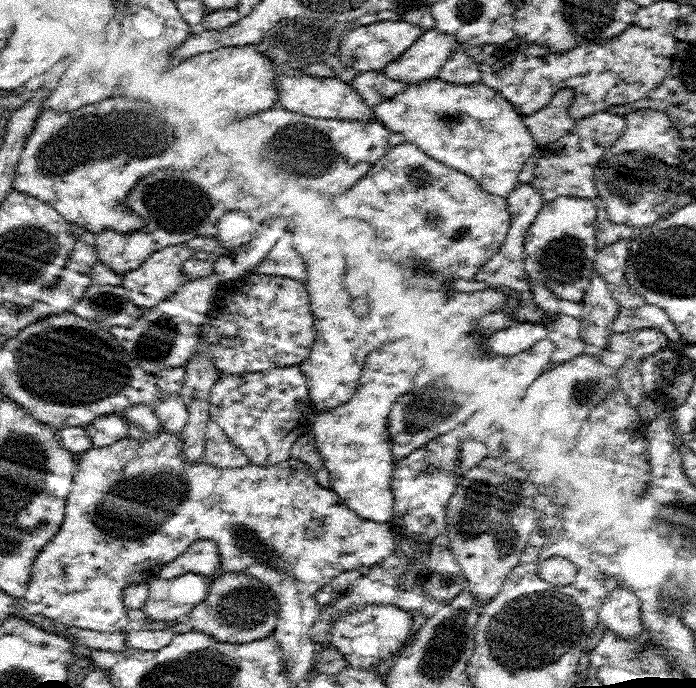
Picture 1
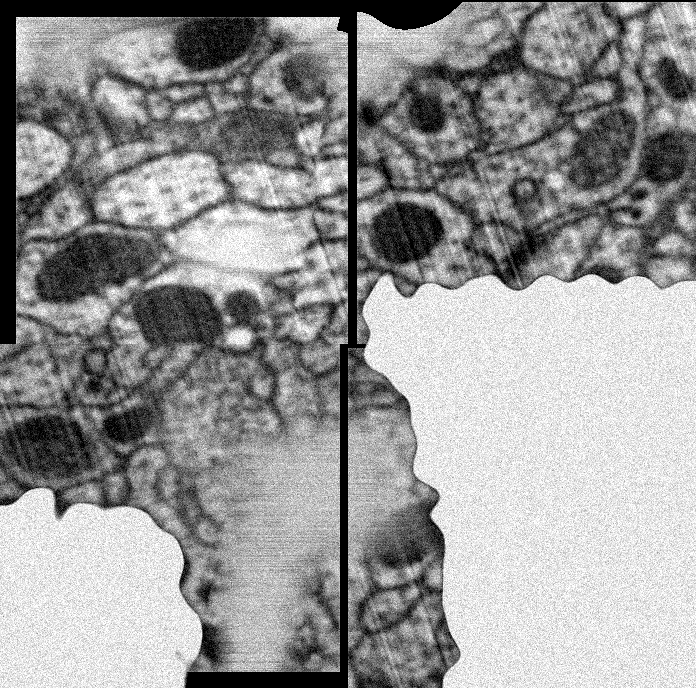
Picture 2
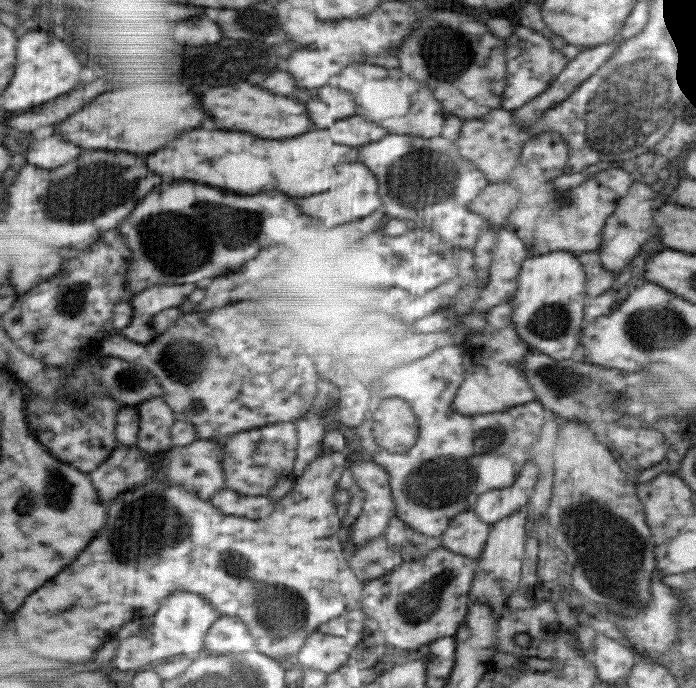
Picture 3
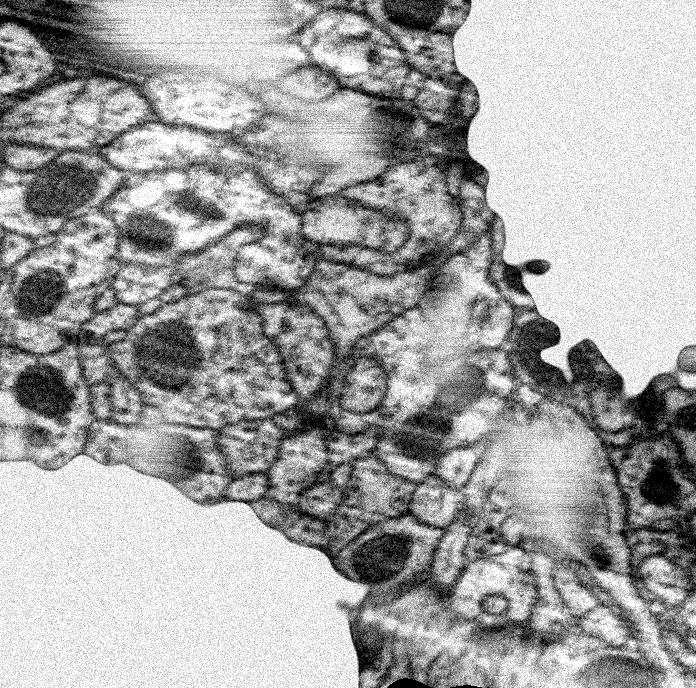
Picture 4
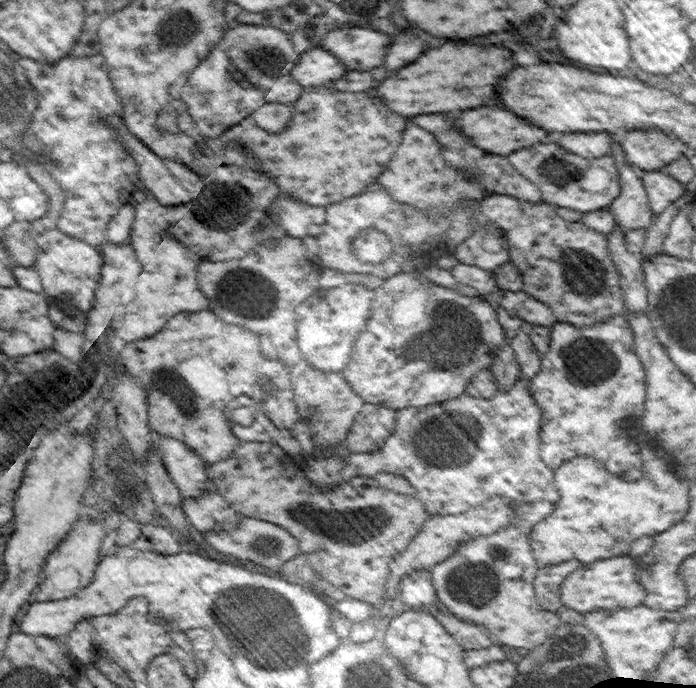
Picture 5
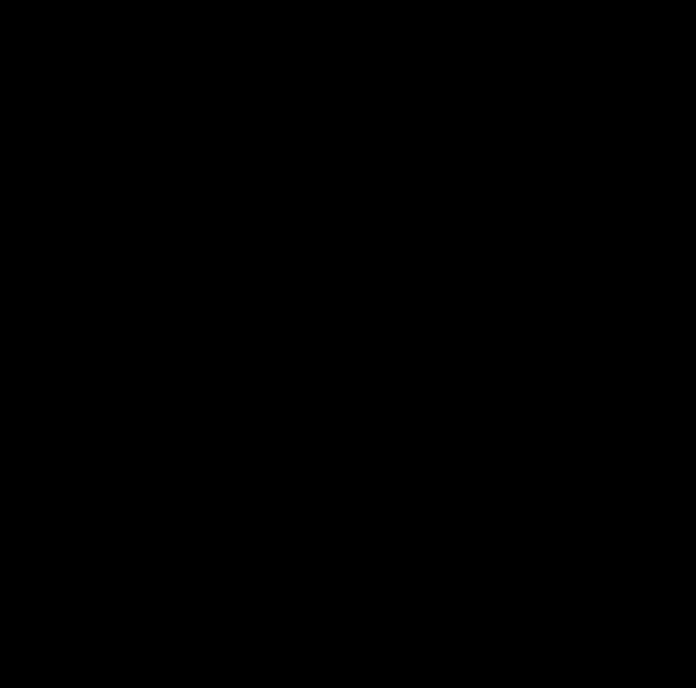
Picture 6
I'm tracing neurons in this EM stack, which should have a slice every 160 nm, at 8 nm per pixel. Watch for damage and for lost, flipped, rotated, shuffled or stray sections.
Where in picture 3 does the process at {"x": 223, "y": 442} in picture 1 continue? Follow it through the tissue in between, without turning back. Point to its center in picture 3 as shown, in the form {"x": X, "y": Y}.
{"x": 227, "y": 502}

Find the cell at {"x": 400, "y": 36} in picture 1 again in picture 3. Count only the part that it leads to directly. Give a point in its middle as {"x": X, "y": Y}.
{"x": 313, "y": 69}

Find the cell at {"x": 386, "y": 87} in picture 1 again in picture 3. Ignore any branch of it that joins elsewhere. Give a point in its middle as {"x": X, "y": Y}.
{"x": 322, "y": 116}

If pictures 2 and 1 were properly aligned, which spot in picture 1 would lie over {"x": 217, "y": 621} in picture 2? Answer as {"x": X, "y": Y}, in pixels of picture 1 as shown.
{"x": 233, "y": 502}

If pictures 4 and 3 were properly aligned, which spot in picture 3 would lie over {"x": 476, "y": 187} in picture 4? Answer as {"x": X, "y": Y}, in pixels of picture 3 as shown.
{"x": 504, "y": 232}

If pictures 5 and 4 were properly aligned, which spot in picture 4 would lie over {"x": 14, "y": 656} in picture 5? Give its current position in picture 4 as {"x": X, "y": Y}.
{"x": 622, "y": 657}

